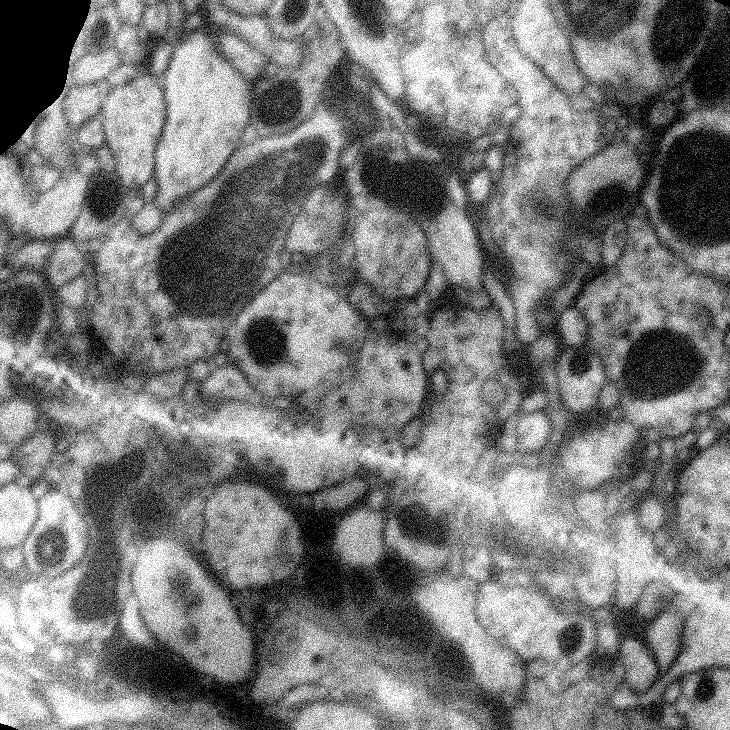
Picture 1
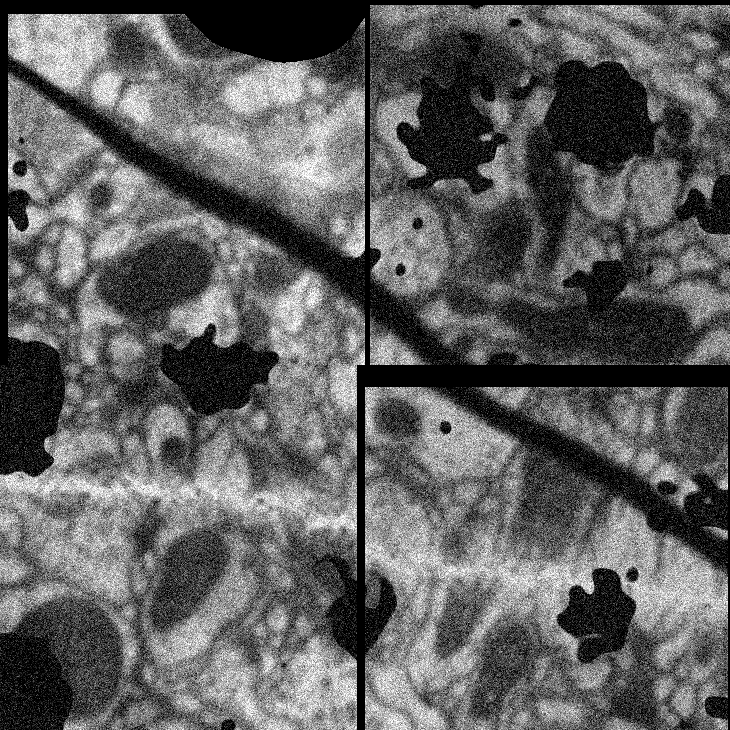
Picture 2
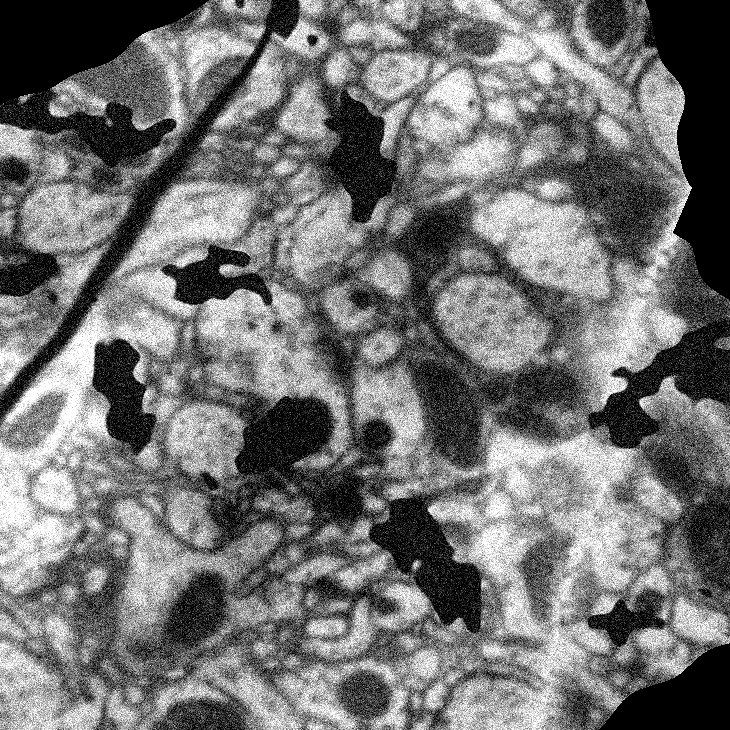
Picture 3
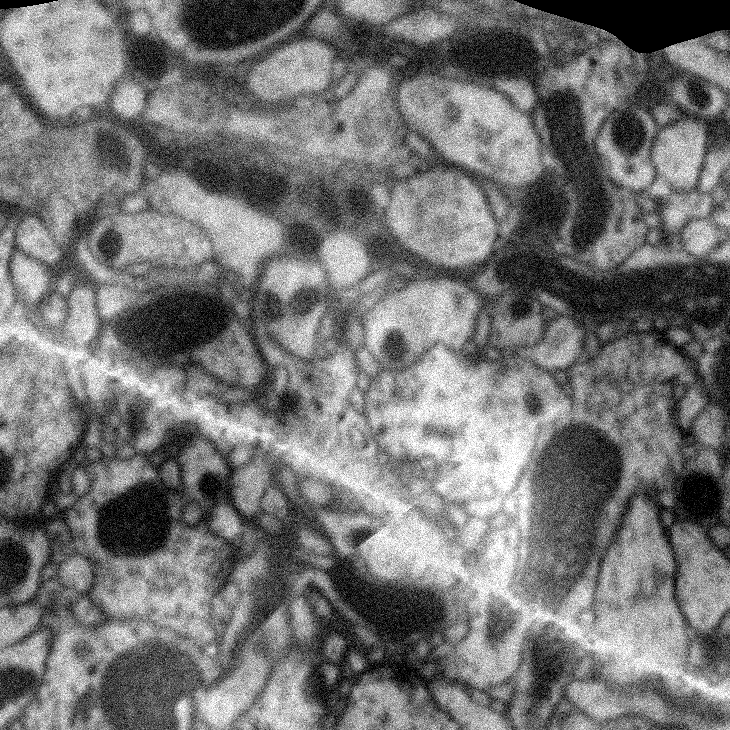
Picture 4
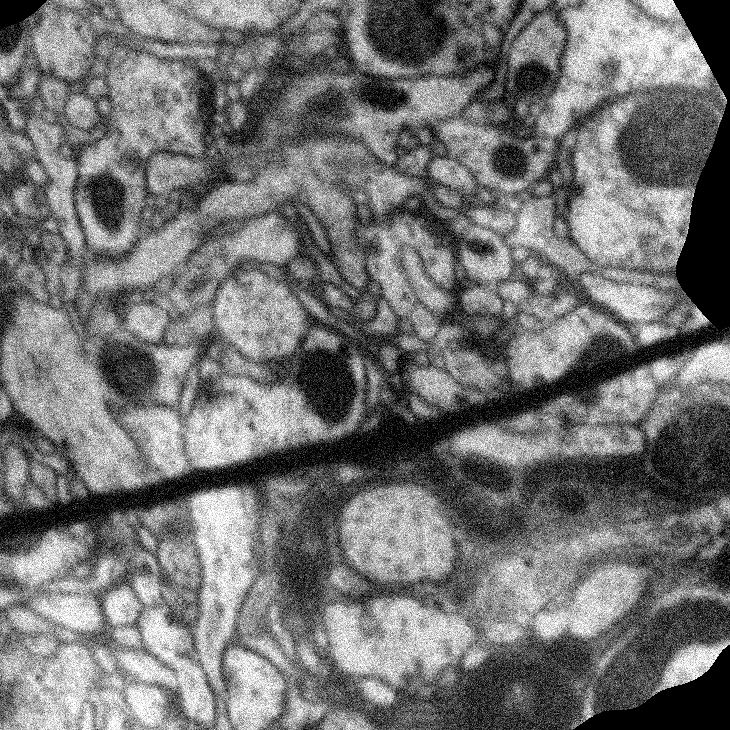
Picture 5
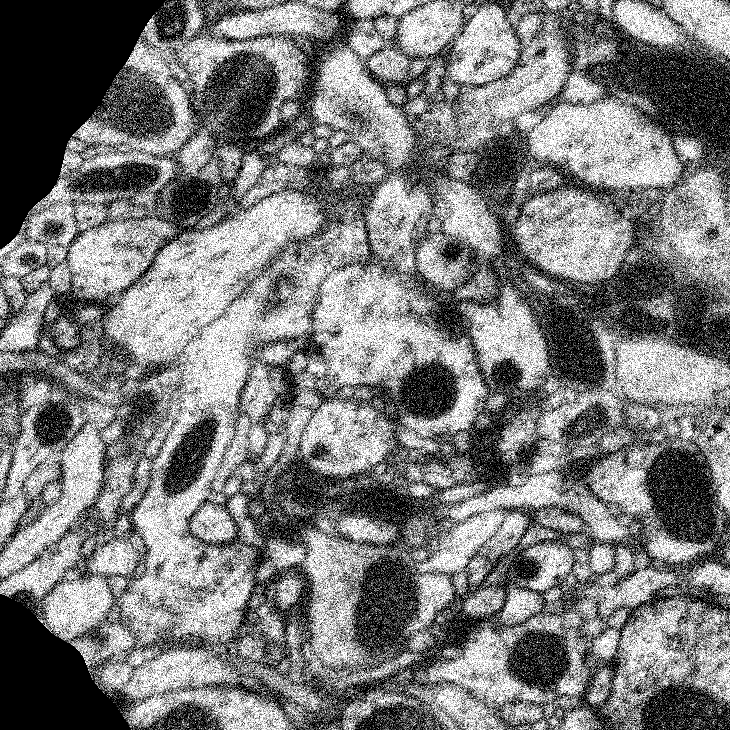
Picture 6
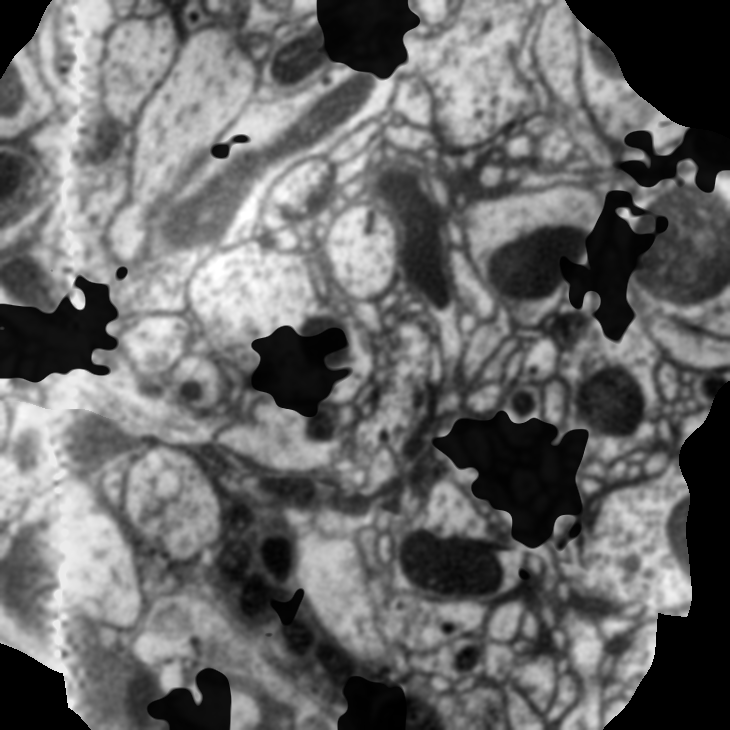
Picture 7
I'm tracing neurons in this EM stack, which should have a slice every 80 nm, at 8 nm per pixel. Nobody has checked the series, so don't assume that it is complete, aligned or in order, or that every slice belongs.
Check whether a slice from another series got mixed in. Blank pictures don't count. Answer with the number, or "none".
none

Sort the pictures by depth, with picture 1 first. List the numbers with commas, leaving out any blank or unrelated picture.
1, 4, 2, 7, 6, 3, 5

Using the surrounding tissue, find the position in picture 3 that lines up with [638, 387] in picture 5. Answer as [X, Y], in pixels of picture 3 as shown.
[647, 553]

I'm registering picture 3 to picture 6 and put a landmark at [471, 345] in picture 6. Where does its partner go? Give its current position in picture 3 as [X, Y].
[350, 389]

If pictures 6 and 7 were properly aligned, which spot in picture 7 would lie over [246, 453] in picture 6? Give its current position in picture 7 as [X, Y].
[358, 155]

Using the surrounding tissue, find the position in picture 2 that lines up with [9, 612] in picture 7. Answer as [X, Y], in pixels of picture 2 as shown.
[486, 29]

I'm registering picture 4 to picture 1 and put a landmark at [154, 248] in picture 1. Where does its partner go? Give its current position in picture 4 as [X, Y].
[639, 471]

